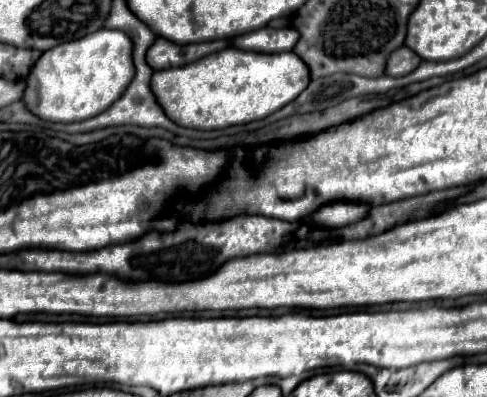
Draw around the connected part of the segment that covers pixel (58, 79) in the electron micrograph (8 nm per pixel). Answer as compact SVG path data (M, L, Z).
M97 30L89 38L63 42L53 50L45 50L37 66L25 78L23 104L31 114L49 122L81 122L107 110L117 100L125 84L133 78L133 60L129 54L129 38L121 30Z

